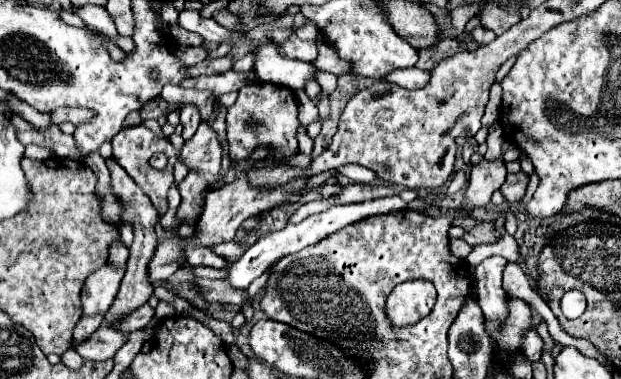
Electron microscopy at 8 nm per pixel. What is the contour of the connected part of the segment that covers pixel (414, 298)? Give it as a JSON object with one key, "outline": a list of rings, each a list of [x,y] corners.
{"outline":[[[404,281],[396,285],[394,291],[388,295],[386,315],[394,327],[404,327],[418,323],[424,315],[432,311],[434,303],[436,289],[430,281]]]}

